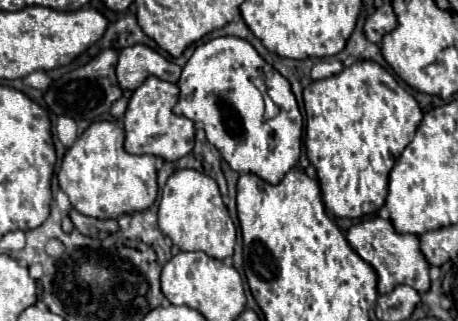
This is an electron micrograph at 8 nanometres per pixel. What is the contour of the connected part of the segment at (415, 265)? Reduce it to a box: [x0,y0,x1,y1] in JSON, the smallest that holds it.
[346,216,430,294]

